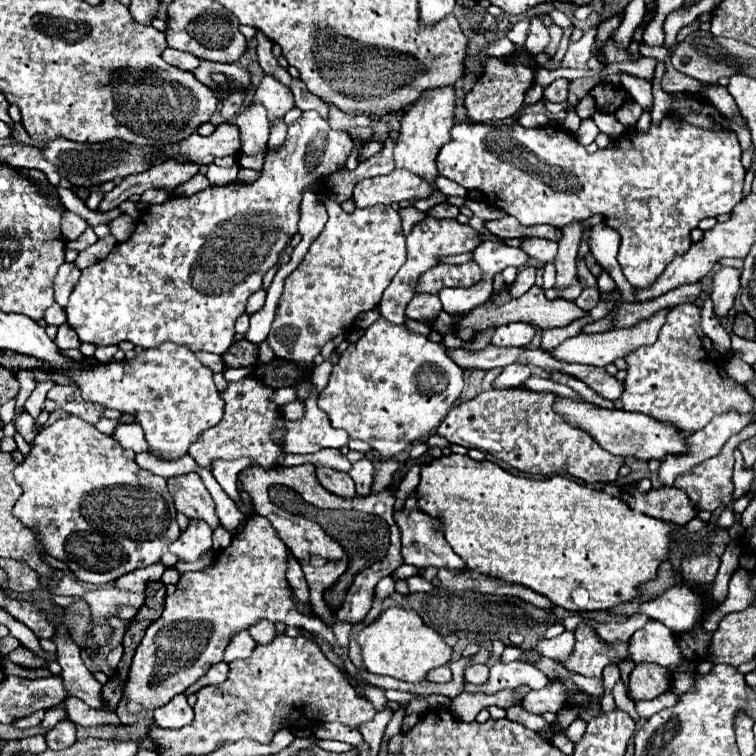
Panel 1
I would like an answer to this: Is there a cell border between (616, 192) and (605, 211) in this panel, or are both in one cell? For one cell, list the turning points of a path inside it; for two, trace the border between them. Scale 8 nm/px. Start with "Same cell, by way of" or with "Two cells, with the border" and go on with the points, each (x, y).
Same cell, by way of (609, 202)

